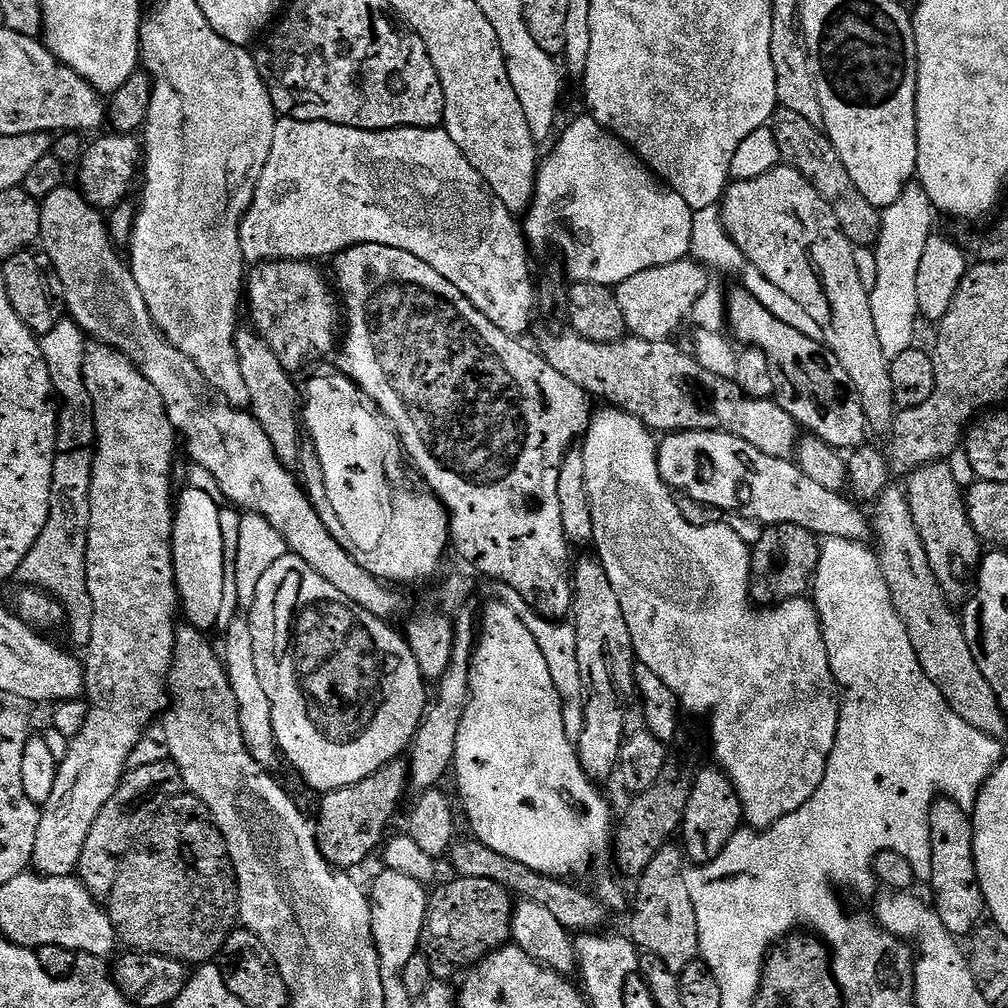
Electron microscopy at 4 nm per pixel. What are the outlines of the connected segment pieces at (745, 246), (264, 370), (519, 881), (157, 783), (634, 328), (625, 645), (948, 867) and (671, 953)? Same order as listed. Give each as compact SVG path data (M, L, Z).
M777 166L766 170L766 174L758 174L758 178L729 183L719 210L730 238L738 250L742 250L745 261L756 266L767 281L778 286L794 302L798 302L818 322L824 335L823 343L827 344L834 358L842 362L842 370L850 374L850 382L854 382L854 390L858 390L864 417L868 419L868 428L884 434L891 433L898 409L894 386L890 382L890 361L882 350L882 342L878 342L878 330L874 330L870 293L862 286L854 264L855 247L840 228L838 218L834 210L830 210L826 198L818 194L816 187L797 168Z
M241 327L236 333L238 366L242 366L242 379L250 389L250 411L252 417L266 430L274 454L286 466L292 466L301 459L300 436L302 440L302 396L298 384L291 380L289 369L278 362L278 358L267 342L251 327Z
M475 838L468 840L457 839L449 849L448 862L451 862L454 872L462 877L486 878L488 881L496 881L513 895L525 900L538 902L553 914L558 922L566 929L576 932L591 933L597 931L605 918L607 909L597 898L593 898L584 891L570 886L568 882L551 876L544 876L540 872L530 869L520 862L506 858L497 851L490 850L488 846Z
M171 758L148 766L129 767L118 790L114 790L114 798L110 798L110 802L102 806L102 814L94 818L94 826L90 826L86 846L82 846L82 858L75 870L75 875L95 900L107 901L114 890L114 882L118 882L118 870L124 857L136 847L164 807L184 791L184 779Z
M690 258L651 267L628 278L615 287L618 304L622 309L625 329L635 338L644 341L669 339L692 312L694 302L710 286L709 272L702 264Z
M595 555L575 561L572 573L572 611L570 623L576 629L578 670L584 687L584 729L575 741L582 770L594 782L613 779L625 742L626 710L636 696L636 651L622 614L622 602L606 578L606 570Z
M938 798L930 806L930 850L932 851L930 887L932 887L933 896L931 899L934 901L938 918L942 918L942 926L946 926L946 930L950 930L952 936L957 938L971 937L981 921L985 919L986 905L978 882L978 874L976 873L972 818L969 813L962 810L962 806L958 806L958 802L947 798Z
M675 843L667 844L654 862L646 866L644 873L635 881L636 909L632 912L630 939L641 953L662 958L666 970L679 973L698 959L698 914L694 914L694 902L690 902L690 890L686 886L686 857Z

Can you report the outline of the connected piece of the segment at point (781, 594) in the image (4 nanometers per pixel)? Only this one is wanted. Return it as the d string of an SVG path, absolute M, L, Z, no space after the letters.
M770 524L751 545L752 579L750 596L757 605L772 606L777 602L795 600L809 591L818 570L821 541L810 530L793 524Z

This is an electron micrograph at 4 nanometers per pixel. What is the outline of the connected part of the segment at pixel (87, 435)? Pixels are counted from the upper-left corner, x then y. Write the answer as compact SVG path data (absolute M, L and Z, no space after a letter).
M71 318L60 320L58 326L54 326L54 330L50 330L40 340L40 349L44 355L46 366L50 370L55 395L62 401L62 411L56 422L57 453L79 448L91 449L96 443L96 419L92 413L92 400L88 396L86 382L82 374L85 347L84 332Z

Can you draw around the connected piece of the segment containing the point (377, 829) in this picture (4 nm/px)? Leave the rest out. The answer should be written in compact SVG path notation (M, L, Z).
M397 758L382 766L370 778L354 786L342 786L319 797L320 821L315 821L316 841L329 864L340 870L356 870L360 863L385 843L384 831L396 816L404 791L409 791L408 760Z

